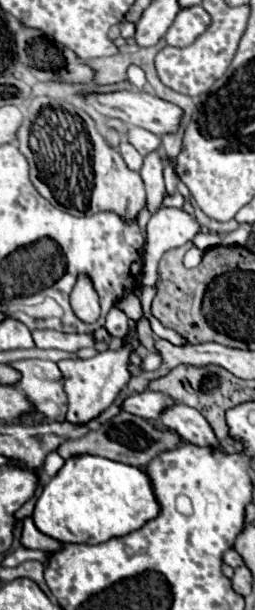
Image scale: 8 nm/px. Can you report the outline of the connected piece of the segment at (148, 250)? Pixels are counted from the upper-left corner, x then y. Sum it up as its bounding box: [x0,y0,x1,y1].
[142,207,200,287]

